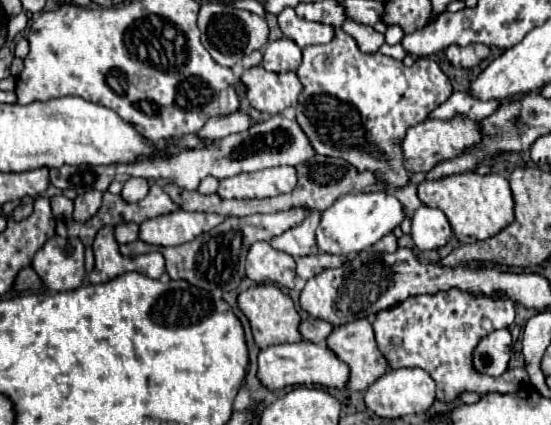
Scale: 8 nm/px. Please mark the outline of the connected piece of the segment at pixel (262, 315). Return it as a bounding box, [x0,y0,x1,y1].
[238,284,302,348]

